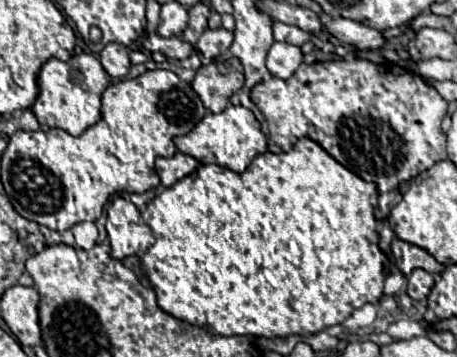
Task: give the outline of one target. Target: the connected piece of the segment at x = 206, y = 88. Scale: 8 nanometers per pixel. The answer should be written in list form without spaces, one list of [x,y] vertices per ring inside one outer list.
[[[213,60],[197,70],[191,86],[199,94],[205,108],[217,114],[229,106],[231,96],[237,90],[241,90],[243,82],[245,76],[241,72],[239,60],[223,60],[223,62]]]

